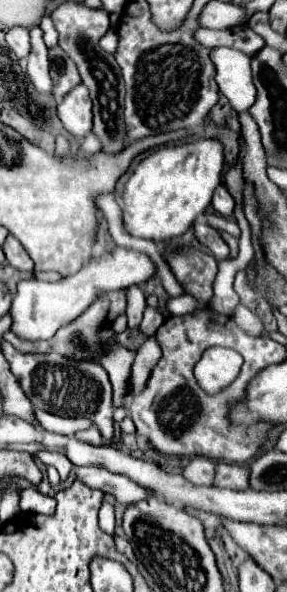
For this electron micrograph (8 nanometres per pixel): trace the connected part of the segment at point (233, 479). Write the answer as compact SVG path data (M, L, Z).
M218 462L216 472L214 472L214 486L230 488L230 490L246 490L248 488L246 472L248 472L248 466Z

